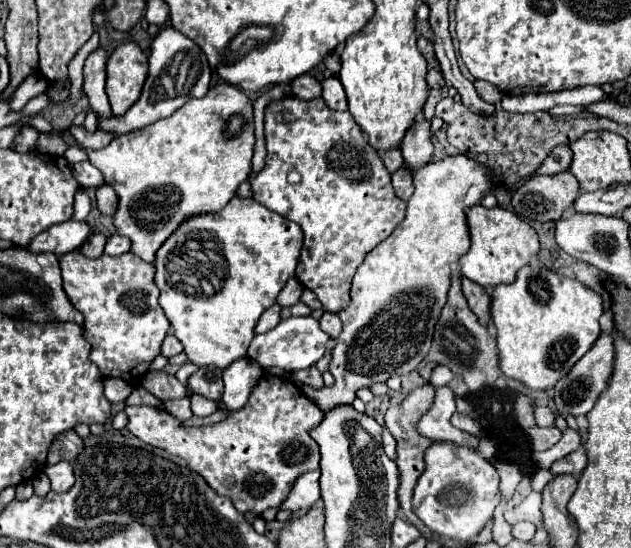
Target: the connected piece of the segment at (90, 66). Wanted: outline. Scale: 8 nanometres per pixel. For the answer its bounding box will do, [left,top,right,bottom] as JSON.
[83,48,113,120]

